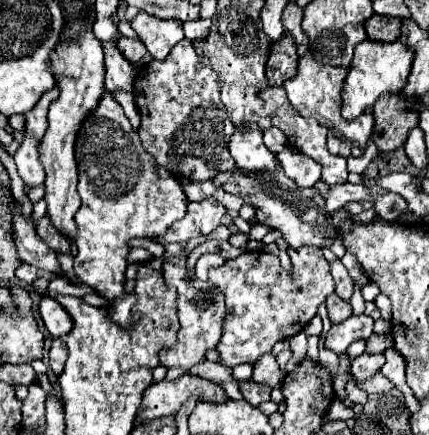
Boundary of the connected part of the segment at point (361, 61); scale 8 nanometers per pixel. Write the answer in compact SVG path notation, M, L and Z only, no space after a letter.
M365 40L357 46L353 66L349 68L347 82L345 82L345 98L343 98L343 118L359 118L369 106L377 102L377 98L385 94L399 94L411 72L413 52L403 42L375 42Z

